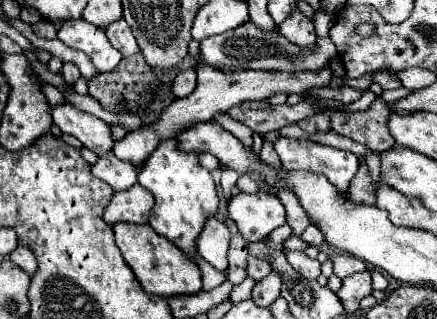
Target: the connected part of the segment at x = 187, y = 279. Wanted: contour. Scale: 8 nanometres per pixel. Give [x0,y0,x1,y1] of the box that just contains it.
[114,223,202,299]

